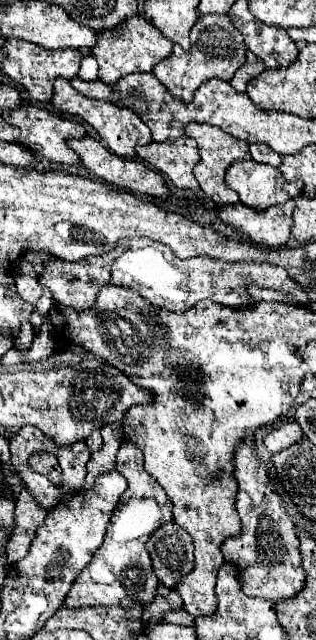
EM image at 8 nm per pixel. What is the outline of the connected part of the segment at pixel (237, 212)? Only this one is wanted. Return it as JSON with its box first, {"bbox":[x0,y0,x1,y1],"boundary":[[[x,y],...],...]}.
{"bbox":[217,201,295,249],"boundary":[[[287,201],[283,205],[273,205],[263,211],[255,211],[245,207],[243,203],[233,205],[217,205],[217,217],[233,227],[237,233],[247,237],[249,241],[267,247],[279,249],[289,239],[289,223],[295,201]]]}

